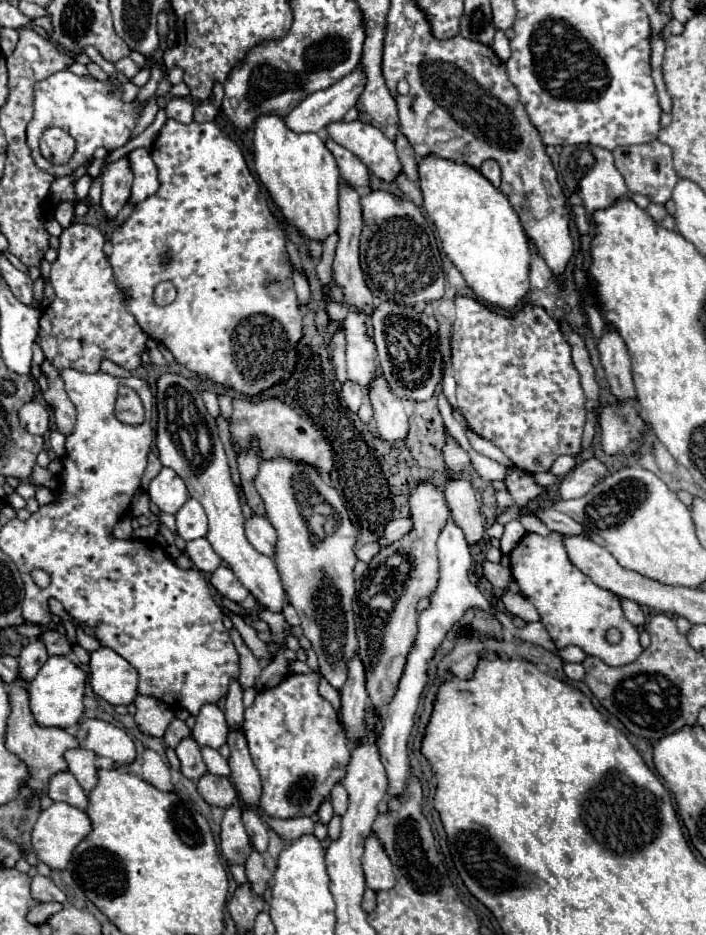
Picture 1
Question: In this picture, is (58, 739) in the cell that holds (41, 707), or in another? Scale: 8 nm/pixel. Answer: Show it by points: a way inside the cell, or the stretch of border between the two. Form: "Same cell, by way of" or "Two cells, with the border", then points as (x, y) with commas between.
Two cells, with the border (29, 683), (30, 707), (35, 720), (41, 726), (56, 726), (57, 728), (73, 730)

